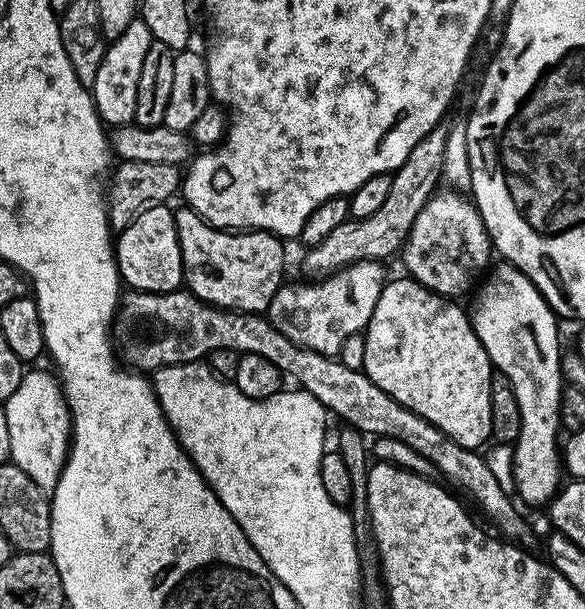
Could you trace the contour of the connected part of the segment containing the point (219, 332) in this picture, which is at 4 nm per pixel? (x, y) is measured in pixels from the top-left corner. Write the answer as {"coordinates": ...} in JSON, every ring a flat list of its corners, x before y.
{"coordinates":[[129,291,119,302,111,326,111,337,120,360,133,371,152,371,168,365,201,361,208,358,209,353,216,349,230,349,239,354,263,355,263,359,271,359,271,363,275,363,275,367,279,367,279,371,286,378,294,377,297,380,294,382,299,383,300,388,315,395,315,399,319,399,321,406,332,416,334,413,335,416,342,417,340,420,344,424,354,425,363,435,399,439,399,443,407,443,407,447,419,451,419,455,427,458,438,474,442,473,446,477,444,480,450,486,458,485,487,516,493,519,497,524,496,532,504,540,525,547,533,537,528,523,517,514,517,509,513,506,514,498,499,487,498,480,491,475,484,456,478,450,455,443,455,439,439,431,439,427,435,427,427,419,415,415,415,411,391,399,387,391,371,383,371,379,364,371,347,367,336,356,304,349,287,339,264,316,209,305,188,291,171,293]]}

